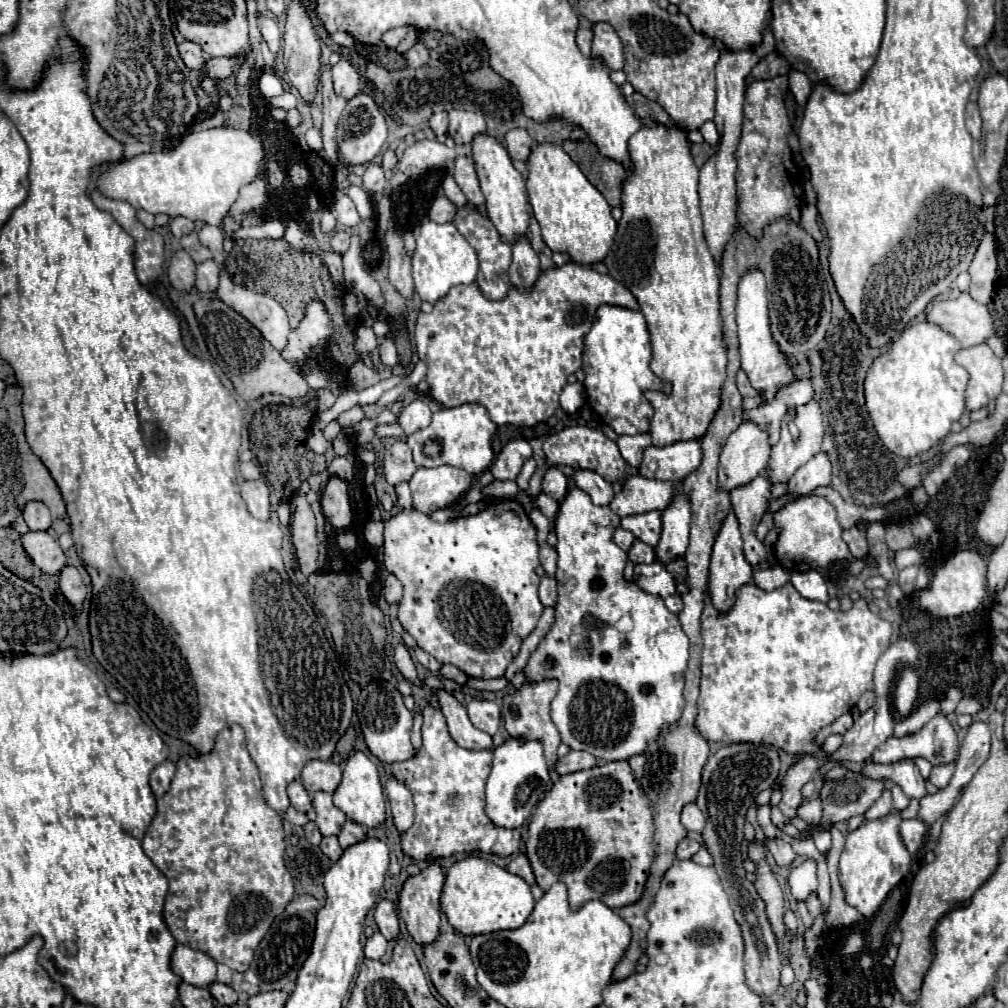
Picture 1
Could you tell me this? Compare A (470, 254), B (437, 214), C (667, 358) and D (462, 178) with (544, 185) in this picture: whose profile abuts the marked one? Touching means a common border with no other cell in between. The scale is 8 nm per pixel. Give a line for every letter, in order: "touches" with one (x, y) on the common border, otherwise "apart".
A: apart
B: apart
C: touches (612, 242)
D: apart

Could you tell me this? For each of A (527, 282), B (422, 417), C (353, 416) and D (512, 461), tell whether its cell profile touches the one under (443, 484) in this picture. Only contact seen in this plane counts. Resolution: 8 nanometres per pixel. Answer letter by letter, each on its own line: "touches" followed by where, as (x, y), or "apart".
A: apart
B: apart
C: apart
D: apart

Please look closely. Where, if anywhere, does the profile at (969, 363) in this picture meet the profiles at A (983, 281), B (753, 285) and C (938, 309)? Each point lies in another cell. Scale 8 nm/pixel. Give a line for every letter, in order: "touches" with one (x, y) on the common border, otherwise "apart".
A: apart
B: apart
C: touches (976, 345)

